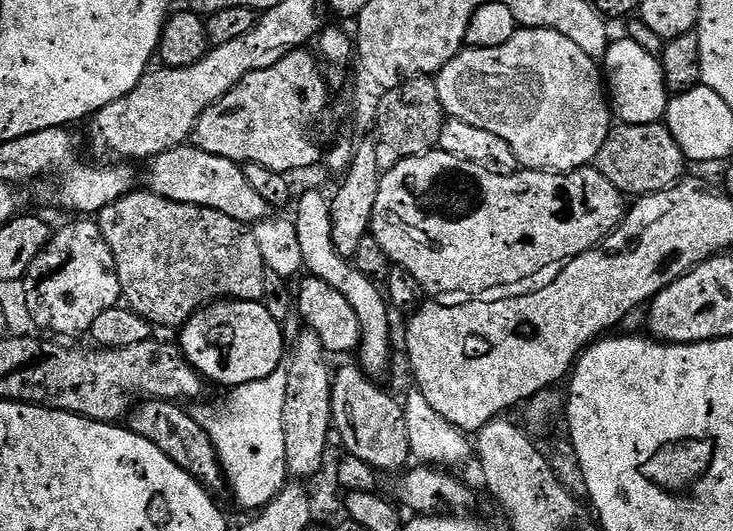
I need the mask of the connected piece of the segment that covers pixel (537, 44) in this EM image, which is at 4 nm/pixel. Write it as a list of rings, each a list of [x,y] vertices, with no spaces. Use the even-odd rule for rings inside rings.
[[[520,28],[510,42],[493,48],[465,47],[442,71],[435,73],[438,98],[453,120],[470,122],[478,130],[490,130],[510,142],[517,165],[533,172],[572,172],[595,161],[602,142],[614,127],[614,116],[606,99],[602,72],[597,61],[586,55],[566,34],[545,28]]]

